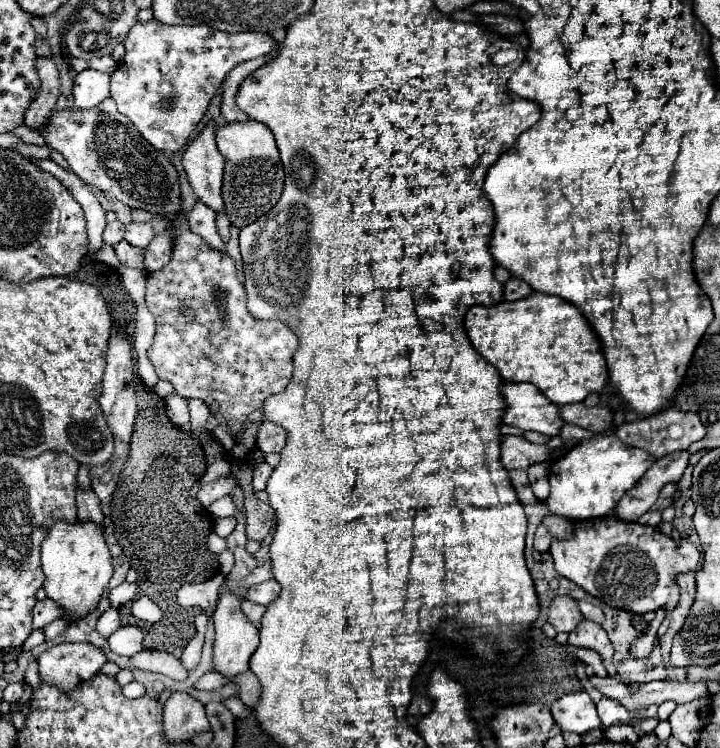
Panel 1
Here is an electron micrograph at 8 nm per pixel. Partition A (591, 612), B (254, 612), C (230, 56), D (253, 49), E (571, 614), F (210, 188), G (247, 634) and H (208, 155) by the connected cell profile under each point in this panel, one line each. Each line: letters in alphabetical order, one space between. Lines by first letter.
A
B
C D
E
F H
G

